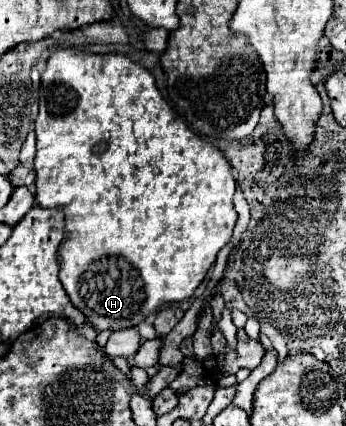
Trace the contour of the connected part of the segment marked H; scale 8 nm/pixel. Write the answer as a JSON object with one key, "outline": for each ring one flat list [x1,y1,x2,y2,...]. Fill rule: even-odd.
{"outline":[[62,50,48,58,46,72,42,74,40,86,40,112,36,118,36,168,35,202,42,208,60,208,66,214,66,232,64,242,58,250,60,262,60,282,70,298,70,302,86,314,88,324,96,330,122,330,122,328,136,328,144,316,156,312,164,302,182,302,188,300,194,290,204,280,206,272,216,262,218,252,230,242,232,230,236,224,236,210,232,204,236,180,230,172,228,160,222,152,212,146,210,142,196,136,182,118,166,104,160,96,154,78,148,70,140,68,126,56,116,54,88,54,88,52,72,52]]}

